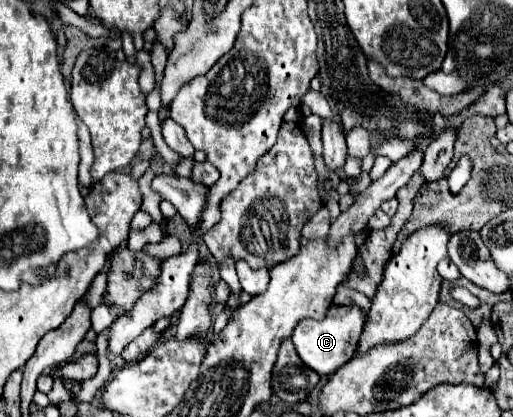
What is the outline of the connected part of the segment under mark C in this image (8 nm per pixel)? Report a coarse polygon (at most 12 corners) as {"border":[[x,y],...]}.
{"border":[[358,307],[302,319],[292,343],[318,375],[334,375],[360,341]]}

